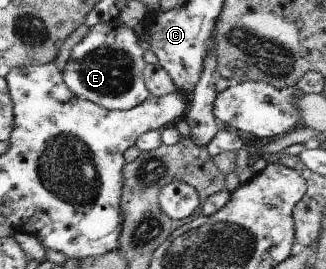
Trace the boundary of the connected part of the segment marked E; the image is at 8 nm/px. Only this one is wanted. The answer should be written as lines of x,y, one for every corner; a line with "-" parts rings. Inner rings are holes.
119,19
93,25
70,49
69,57
59,71
60,77
76,97
91,101
104,109
122,111
133,108
149,96
142,79
144,48
145,44
133,29
123,25

